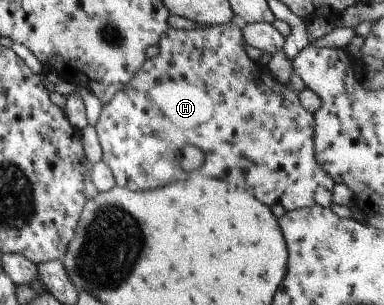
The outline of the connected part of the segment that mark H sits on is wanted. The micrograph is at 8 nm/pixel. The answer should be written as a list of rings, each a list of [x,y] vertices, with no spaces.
[[[231,19],[221,25],[199,26],[194,29],[174,29],[168,27],[155,44],[158,47],[157,54],[150,58],[145,58],[143,63],[135,70],[129,81],[113,97],[101,105],[99,116],[94,125],[96,136],[102,151],[102,161],[111,170],[114,184],[117,187],[125,188],[134,192],[150,190],[161,187],[169,183],[170,179],[181,179],[181,169],[176,160],[176,153],[183,145],[193,145],[203,151],[205,161],[200,167],[200,171],[205,175],[224,179],[230,186],[241,187],[243,183],[251,187],[251,195],[259,201],[263,201],[266,206],[281,205],[283,211],[296,210],[311,206],[321,206],[329,208],[331,205],[331,188],[334,181],[325,173],[314,158],[313,126],[314,119],[312,113],[301,107],[297,92],[291,87],[280,84],[275,79],[267,67],[261,63],[249,59],[243,50],[246,45],[241,33],[241,25],[236,19]]]

